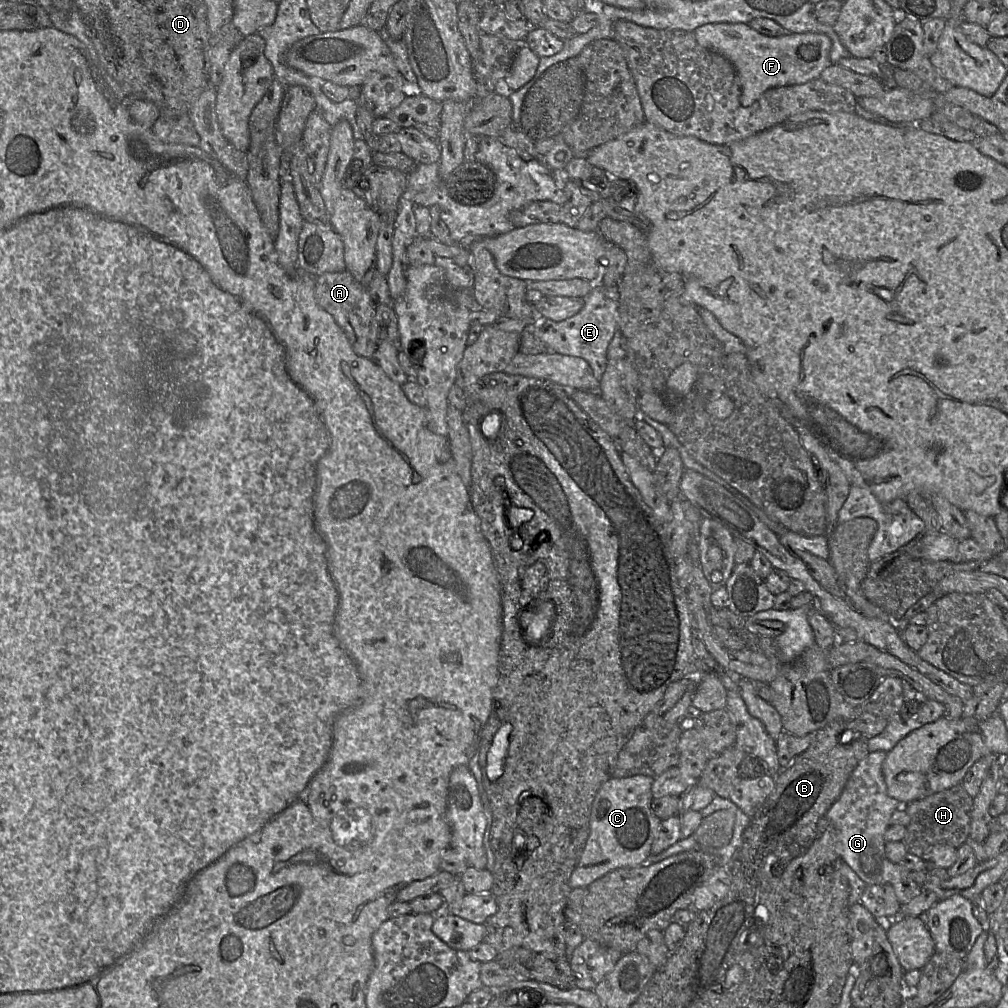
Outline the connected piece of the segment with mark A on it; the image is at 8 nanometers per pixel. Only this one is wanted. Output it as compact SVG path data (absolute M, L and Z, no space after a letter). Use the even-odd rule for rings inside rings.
M348 270L324 273L316 278L315 298L343 329L354 352L361 357L372 359L379 342L380 326L376 315L376 304L366 287Z

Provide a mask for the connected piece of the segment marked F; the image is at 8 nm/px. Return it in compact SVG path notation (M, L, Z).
M709 23L692 32L700 46L722 55L732 63L741 83L740 103L743 106L751 105L769 89L804 84L810 80L818 79L822 71L832 65L830 60L832 42L825 34L788 33L770 37L755 31L744 23Z

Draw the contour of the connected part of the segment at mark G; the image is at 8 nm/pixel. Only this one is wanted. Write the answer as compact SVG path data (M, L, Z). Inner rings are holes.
M884 751L868 753L853 770L841 795L826 814L827 820L834 827L836 833L835 852L867 885L893 885L904 879L912 879L922 886L928 880L926 871L907 870L899 863L891 862L885 855L886 841L884 835L889 826L892 813L900 806L897 800L887 794L887 787L882 773L882 764L886 755L887 753Z

